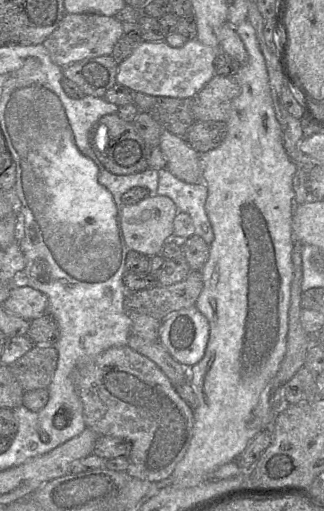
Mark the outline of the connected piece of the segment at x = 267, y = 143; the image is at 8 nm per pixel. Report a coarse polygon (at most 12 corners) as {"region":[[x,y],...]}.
{"region":[[253,26],[195,307],[190,488],[270,427],[287,351],[296,164]]}

